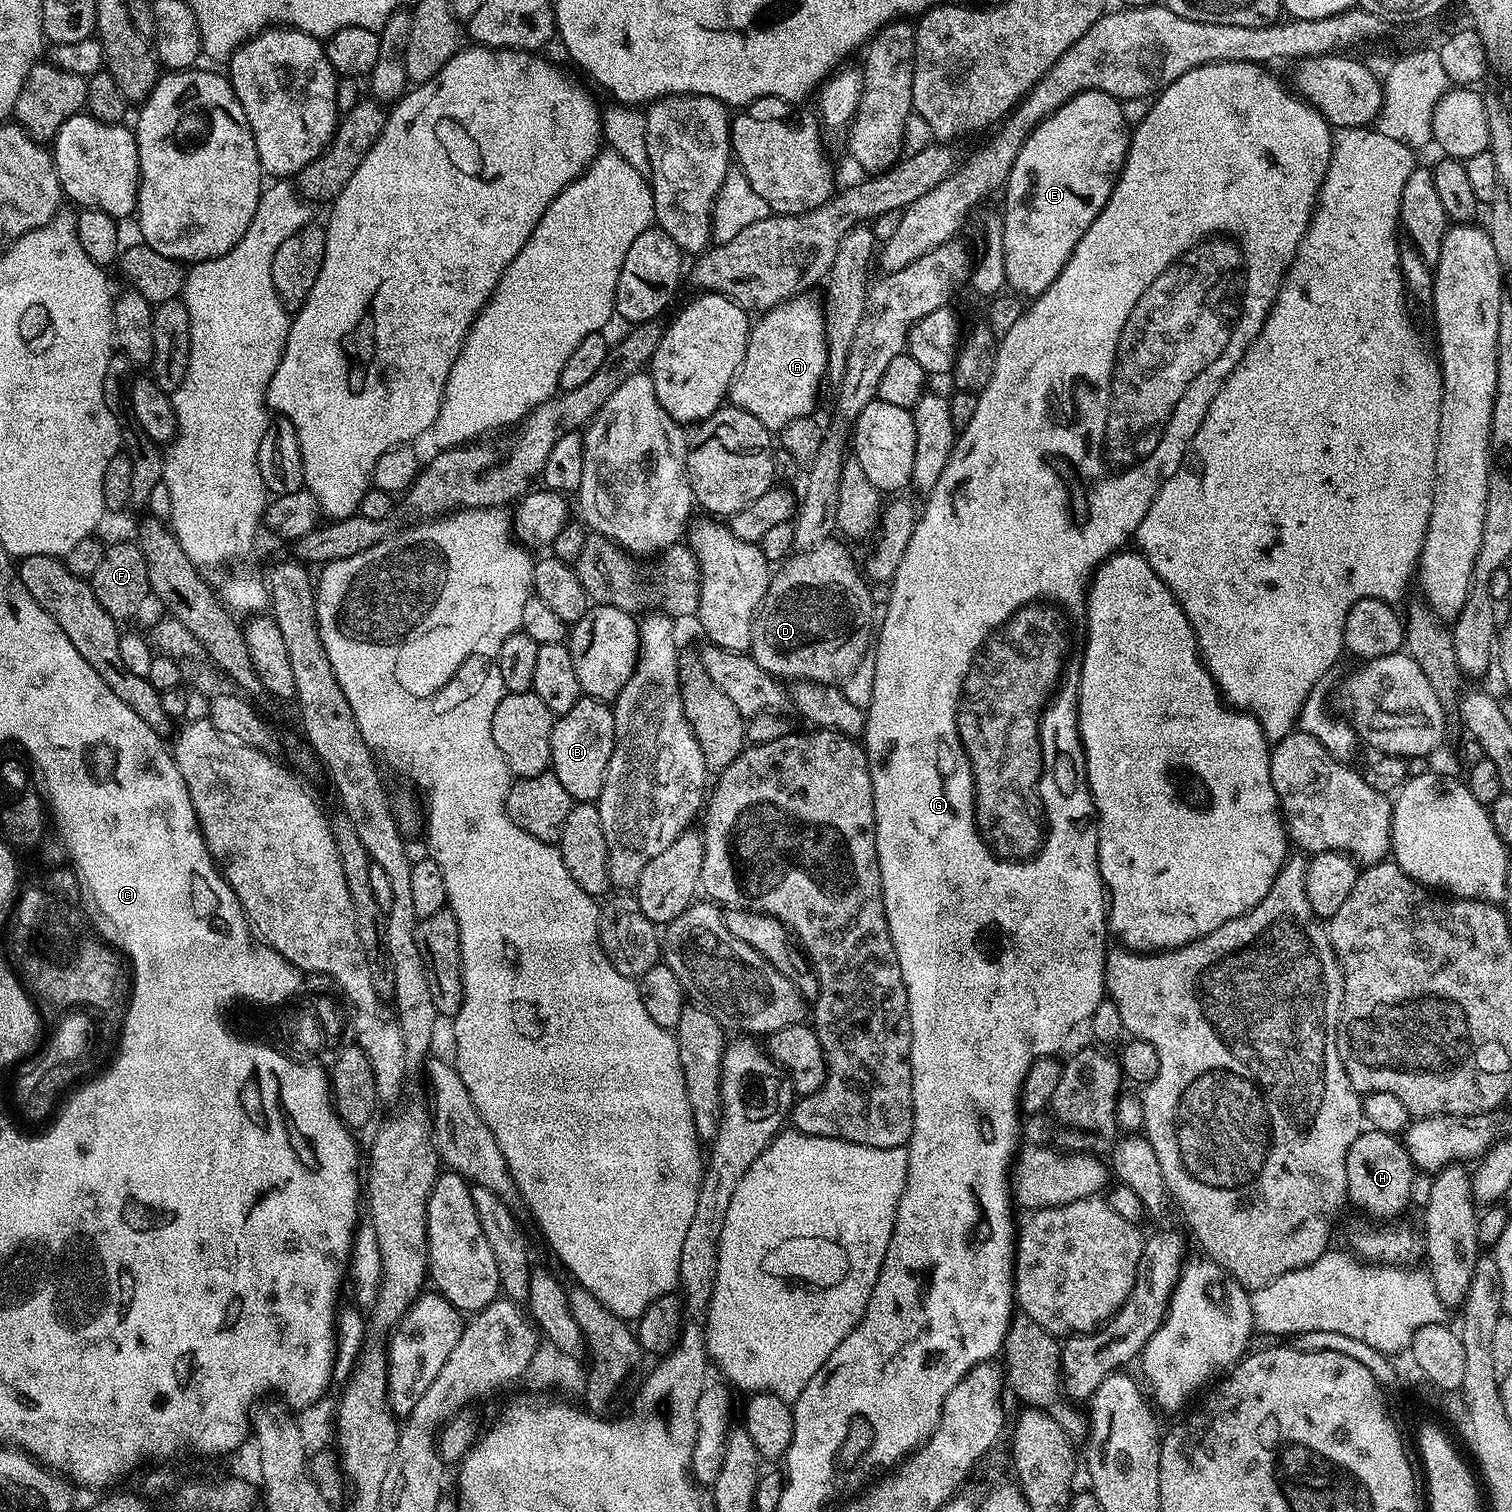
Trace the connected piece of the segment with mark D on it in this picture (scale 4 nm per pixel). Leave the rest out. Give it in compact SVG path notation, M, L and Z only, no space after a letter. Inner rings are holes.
M836 538L823 540L821 544L816 544L813 548L797 551L777 568L780 569L777 572L775 569L774 575L769 579L766 594L762 598L759 610L756 611L756 621L752 624L752 647L750 649L752 660L758 662L758 666L762 666L762 670L766 670L771 676L777 677L784 682L807 680L809 684L834 684L840 686L862 661L863 656L866 655L874 640L874 601L872 602L872 592L868 589L870 587L869 581L862 575L857 561L856 564L852 561L847 546L839 544Z

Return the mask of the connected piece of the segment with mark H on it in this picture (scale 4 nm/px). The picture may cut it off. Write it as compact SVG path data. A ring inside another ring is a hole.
M1362 1130L1358 1138L1354 1138L1350 1146L1350 1154L1346 1154L1346 1182L1348 1183L1348 1199L1351 1207L1365 1208L1377 1216L1377 1221L1392 1222L1408 1208L1412 1200L1412 1172L1414 1165L1410 1154L1404 1149L1403 1143L1393 1133Z

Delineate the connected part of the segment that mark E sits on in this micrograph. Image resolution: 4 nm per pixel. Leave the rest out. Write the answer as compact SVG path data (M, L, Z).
M1079 92L1073 100L1068 100L1058 111L1047 116L1024 139L1002 192L1004 265L1009 289L1021 292L1027 298L1043 294L1066 266L1082 234L1090 230L1094 218L1098 218L1106 206L1112 188L1120 178L1120 171L1124 169L1124 159L1128 156L1130 125L1122 118L1120 105L1121 101L1115 96L1107 96L1104 92Z

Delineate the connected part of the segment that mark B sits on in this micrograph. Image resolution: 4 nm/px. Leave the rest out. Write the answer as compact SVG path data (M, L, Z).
M581 695L578 702L574 702L571 710L566 714L555 717L550 734L550 750L552 751L552 763L550 771L556 775L558 782L566 789L566 794L572 796L576 802L599 801L604 783L606 782L606 766L610 766L610 754L614 750L616 741L616 723L612 708L605 701L593 700L592 697Z

